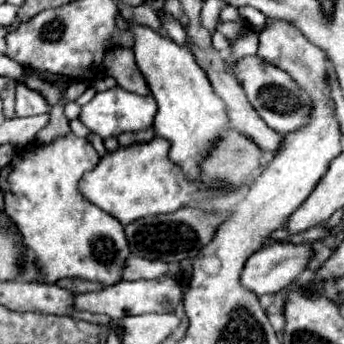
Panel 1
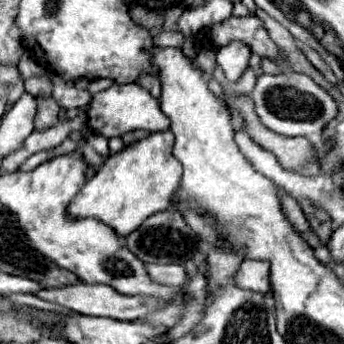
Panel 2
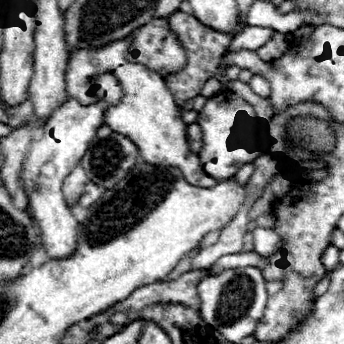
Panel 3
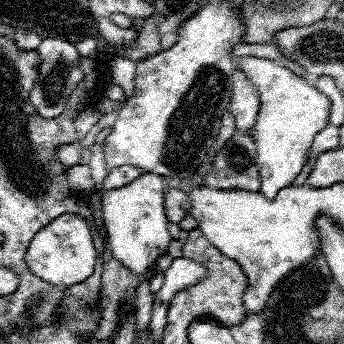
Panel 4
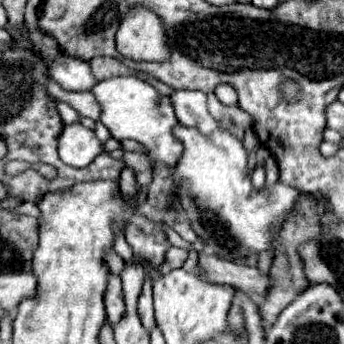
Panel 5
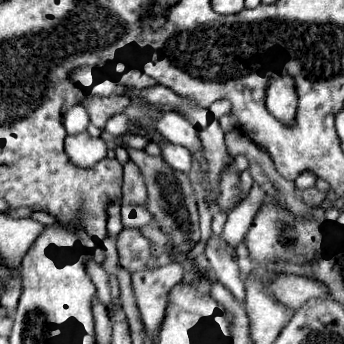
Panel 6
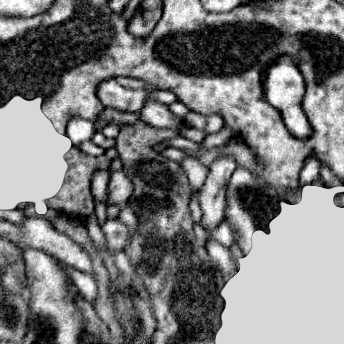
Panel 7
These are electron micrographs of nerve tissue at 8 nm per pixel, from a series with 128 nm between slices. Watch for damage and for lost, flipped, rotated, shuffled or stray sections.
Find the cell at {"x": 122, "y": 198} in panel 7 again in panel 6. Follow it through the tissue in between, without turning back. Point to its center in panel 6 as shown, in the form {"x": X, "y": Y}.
{"x": 135, "y": 193}

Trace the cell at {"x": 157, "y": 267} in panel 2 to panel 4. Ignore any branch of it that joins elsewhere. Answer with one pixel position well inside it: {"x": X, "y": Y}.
{"x": 245, "y": 105}

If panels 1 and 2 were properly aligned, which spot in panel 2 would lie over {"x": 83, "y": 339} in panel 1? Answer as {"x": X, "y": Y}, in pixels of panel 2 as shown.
{"x": 78, "y": 337}

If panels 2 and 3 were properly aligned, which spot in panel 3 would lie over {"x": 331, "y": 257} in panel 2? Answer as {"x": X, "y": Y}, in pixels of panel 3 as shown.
{"x": 81, "y": 330}

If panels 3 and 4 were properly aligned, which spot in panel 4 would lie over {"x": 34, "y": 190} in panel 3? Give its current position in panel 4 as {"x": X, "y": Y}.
{"x": 288, "y": 98}

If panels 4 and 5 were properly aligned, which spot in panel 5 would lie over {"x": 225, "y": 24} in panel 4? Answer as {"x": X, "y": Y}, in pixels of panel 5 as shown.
{"x": 289, "y": 281}

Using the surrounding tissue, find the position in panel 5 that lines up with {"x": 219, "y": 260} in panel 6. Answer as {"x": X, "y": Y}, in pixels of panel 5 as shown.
{"x": 213, "y": 259}

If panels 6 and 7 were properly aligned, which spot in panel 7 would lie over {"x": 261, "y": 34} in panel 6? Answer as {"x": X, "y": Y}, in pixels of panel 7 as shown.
{"x": 252, "y": 33}

